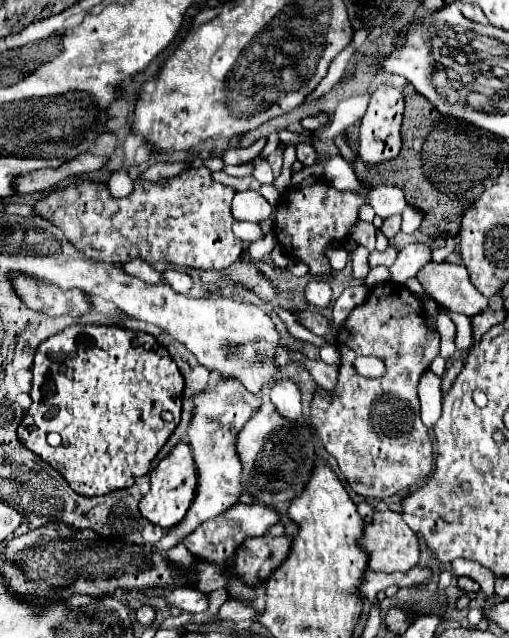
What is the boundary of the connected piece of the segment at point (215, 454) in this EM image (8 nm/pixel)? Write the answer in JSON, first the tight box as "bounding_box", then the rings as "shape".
{"bounding_box":[155,381,261,553],"shape":[[[225,381],[213,387],[209,393],[199,393],[195,397],[195,417],[189,427],[189,445],[195,453],[197,473],[199,473],[199,487],[197,487],[197,499],[193,499],[193,507],[189,507],[189,515],[177,525],[167,531],[167,535],[155,545],[155,551],[165,553],[173,545],[181,543],[185,535],[195,531],[203,521],[217,517],[225,509],[233,507],[237,503],[237,497],[241,493],[241,461],[237,459],[235,443],[237,435],[251,419],[251,415],[261,405],[261,395],[249,393],[239,381]]]}

